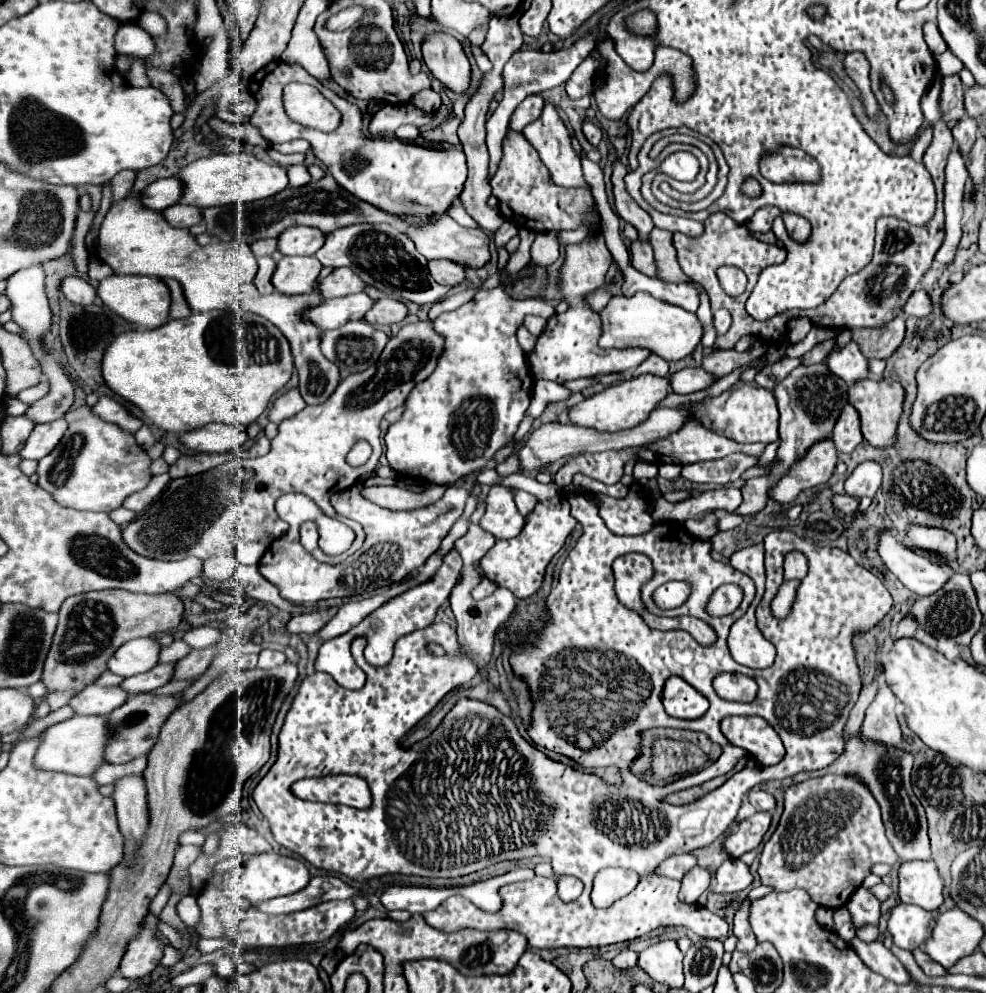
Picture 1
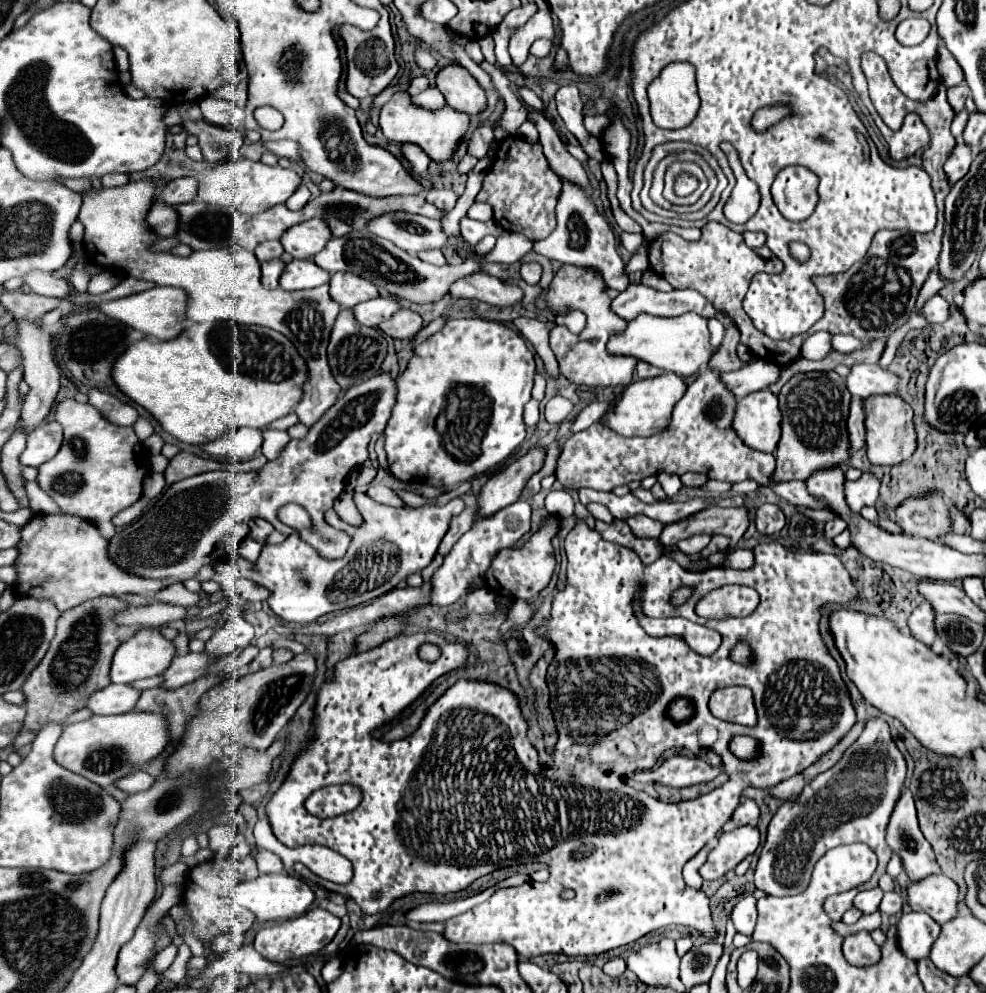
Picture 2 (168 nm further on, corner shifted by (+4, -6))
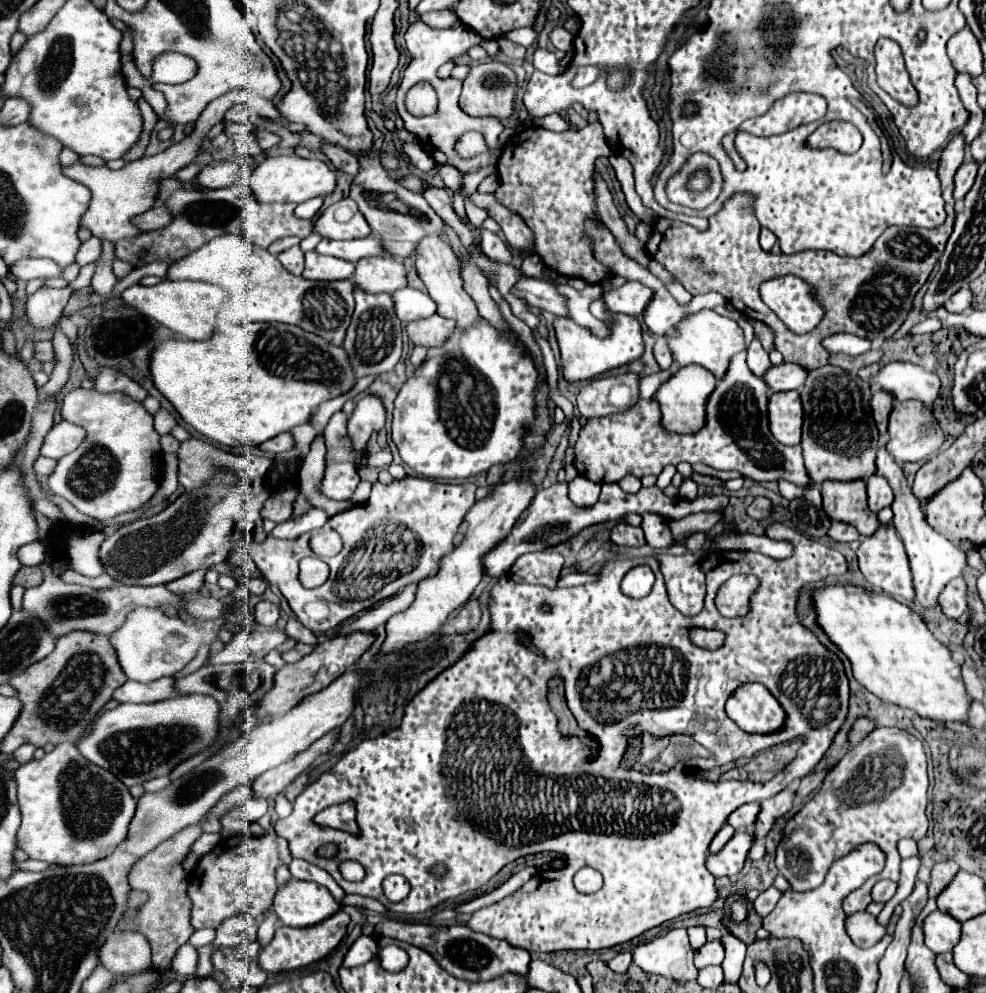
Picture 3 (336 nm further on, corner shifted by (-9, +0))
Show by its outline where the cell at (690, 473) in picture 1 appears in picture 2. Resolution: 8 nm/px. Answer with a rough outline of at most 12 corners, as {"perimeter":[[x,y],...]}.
{"perimeter":[[684,473],[684,485],[700,487],[708,481],[704,473]]}

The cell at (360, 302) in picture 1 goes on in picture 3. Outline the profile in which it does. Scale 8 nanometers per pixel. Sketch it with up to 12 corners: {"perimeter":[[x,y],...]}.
{"perimeter":[[403,287],[391,297],[405,323],[435,313],[433,299]]}

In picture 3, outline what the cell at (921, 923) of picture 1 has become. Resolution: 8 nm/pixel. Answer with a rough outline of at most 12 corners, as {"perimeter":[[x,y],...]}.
{"perimeter":[[943,911],[923,921],[925,945],[951,951],[961,939],[961,923]]}

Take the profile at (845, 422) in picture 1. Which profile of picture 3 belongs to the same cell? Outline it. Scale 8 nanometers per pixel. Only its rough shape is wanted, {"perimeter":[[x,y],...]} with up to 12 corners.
{"perimeter":[[875,391],[871,397],[871,413],[879,435],[885,439],[887,415],[893,397],[885,391]]}

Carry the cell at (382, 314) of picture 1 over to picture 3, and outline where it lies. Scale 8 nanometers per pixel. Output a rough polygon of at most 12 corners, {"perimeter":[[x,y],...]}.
{"perimeter":[[431,315],[407,323],[415,345],[435,347],[455,329],[453,319]]}

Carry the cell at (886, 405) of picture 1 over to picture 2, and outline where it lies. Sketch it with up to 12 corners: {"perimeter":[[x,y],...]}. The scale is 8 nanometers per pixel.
{"perimeter":[[894,395],[864,401],[872,465],[916,451],[912,407]]}

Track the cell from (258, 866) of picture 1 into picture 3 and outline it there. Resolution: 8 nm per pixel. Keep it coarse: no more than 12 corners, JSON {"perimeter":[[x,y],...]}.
{"perimeter":[[299,879],[277,887],[273,911],[289,927],[339,909],[327,887]]}

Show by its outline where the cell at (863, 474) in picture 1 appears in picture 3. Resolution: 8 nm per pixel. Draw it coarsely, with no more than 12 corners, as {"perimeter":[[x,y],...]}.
{"perimeter":[[885,477],[867,479],[869,509],[881,511],[893,503]]}

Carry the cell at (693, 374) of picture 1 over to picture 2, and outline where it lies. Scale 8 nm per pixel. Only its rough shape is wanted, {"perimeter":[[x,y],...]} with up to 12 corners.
{"perimeter":[[756,359],[724,373],[724,383],[740,399],[780,379],[780,367]]}

